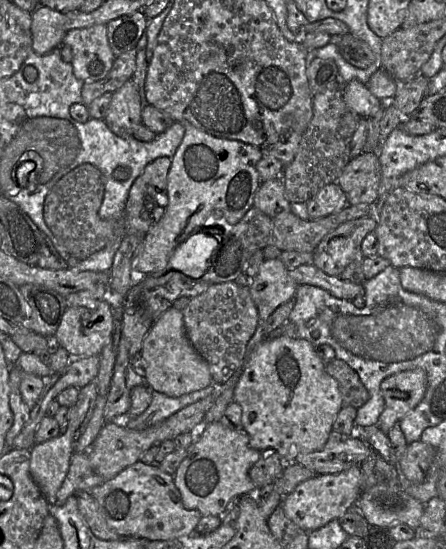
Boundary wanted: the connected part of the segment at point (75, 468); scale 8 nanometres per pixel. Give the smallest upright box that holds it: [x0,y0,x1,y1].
[56,451,103,505]

